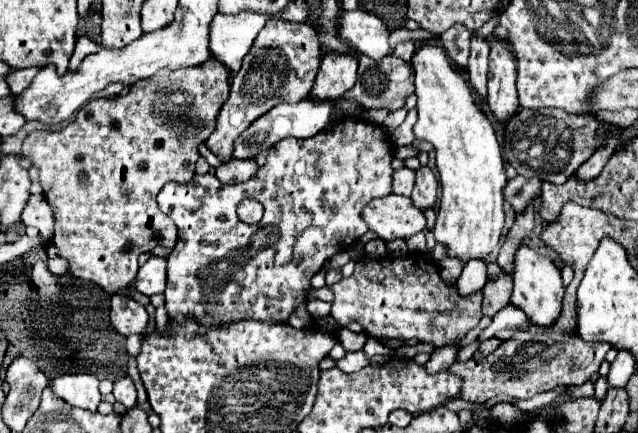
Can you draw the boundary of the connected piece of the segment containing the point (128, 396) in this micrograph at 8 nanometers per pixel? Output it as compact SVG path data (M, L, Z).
M121 377L115 381L115 389L113 395L117 401L121 401L127 409L135 407L137 403L137 391L135 391L135 383L131 377Z

